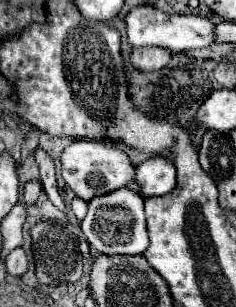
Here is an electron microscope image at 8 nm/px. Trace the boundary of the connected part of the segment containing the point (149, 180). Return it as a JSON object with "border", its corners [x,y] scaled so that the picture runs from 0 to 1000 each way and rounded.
{"border":[[[631,511],[581,537],[581,596],[597,609],[606,642],[699,635],[733,622],[750,596],[750,550],[733,550],[733,524],[699,511]]]}

